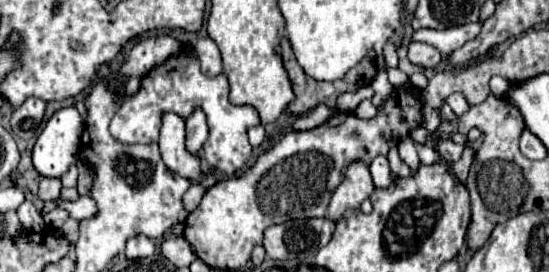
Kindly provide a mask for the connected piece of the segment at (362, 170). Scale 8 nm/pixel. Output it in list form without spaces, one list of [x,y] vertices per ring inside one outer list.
[[[361,159],[351,161],[345,167],[345,175],[339,187],[333,191],[333,197],[327,209],[327,217],[337,221],[345,209],[359,207],[363,199],[369,199],[373,189],[375,187],[373,187],[373,177],[369,173],[369,165]]]

